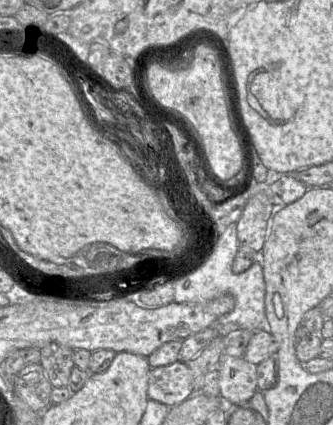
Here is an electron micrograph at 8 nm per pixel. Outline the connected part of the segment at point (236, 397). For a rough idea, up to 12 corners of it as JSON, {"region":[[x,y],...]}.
{"region":[[223,355],[220,397],[246,406],[258,391],[255,366]]}

